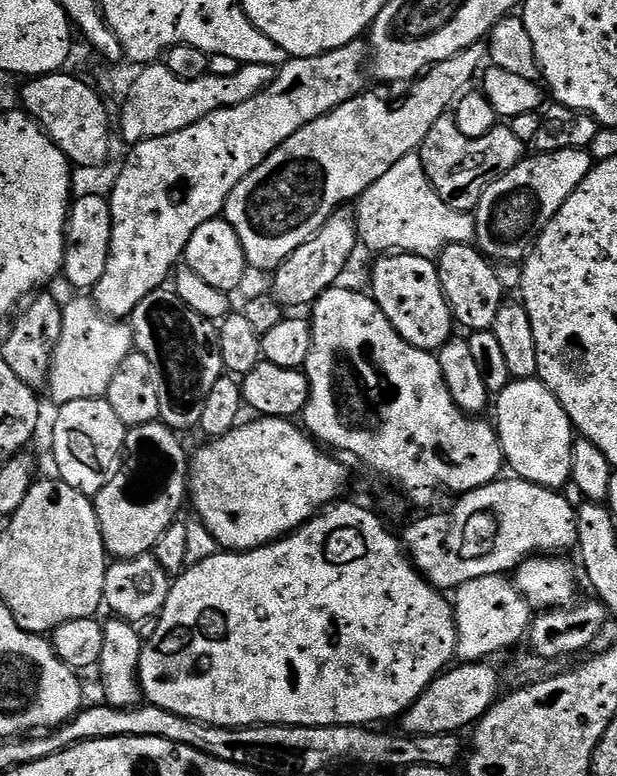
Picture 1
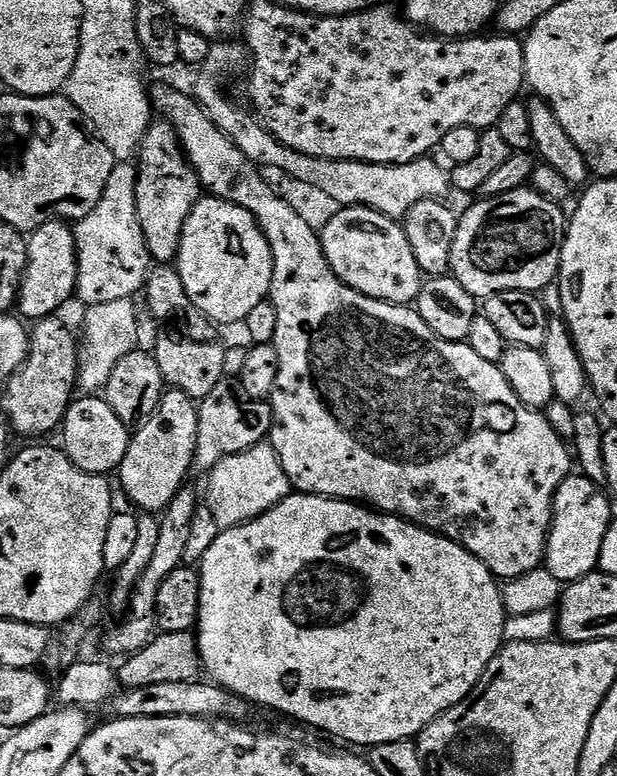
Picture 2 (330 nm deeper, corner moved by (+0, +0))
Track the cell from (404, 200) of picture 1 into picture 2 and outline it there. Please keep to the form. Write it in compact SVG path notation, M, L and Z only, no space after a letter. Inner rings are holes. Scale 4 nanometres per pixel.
M216 42L211 45L209 50L209 58L202 65L204 73L200 75L197 82L195 95L202 98L205 112L209 118L224 131L234 142L234 146L238 146L238 150L242 150L242 154L246 154L246 158L250 158L250 162L261 170L269 170L268 168L277 168L280 172L285 172L288 176L293 176L300 184L309 184L312 188L317 188L324 196L329 196L336 203L336 206L345 208L372 208L375 212L380 212L384 216L393 218L403 218L408 215L408 211L414 206L418 206L418 202L423 200L435 200L437 198L447 197L450 192L450 176L446 171L443 163L435 164L432 158L421 158L419 160L411 160L405 164L368 164L364 160L323 160L322 158L314 158L307 156L301 152L296 152L290 146L286 146L282 142L278 142L278 138L274 138L274 134L251 111L243 112L236 104L231 104L222 93L216 89L216 76L212 72L232 72L235 68L240 68L249 63L250 53L243 43L224 44L228 42Z

